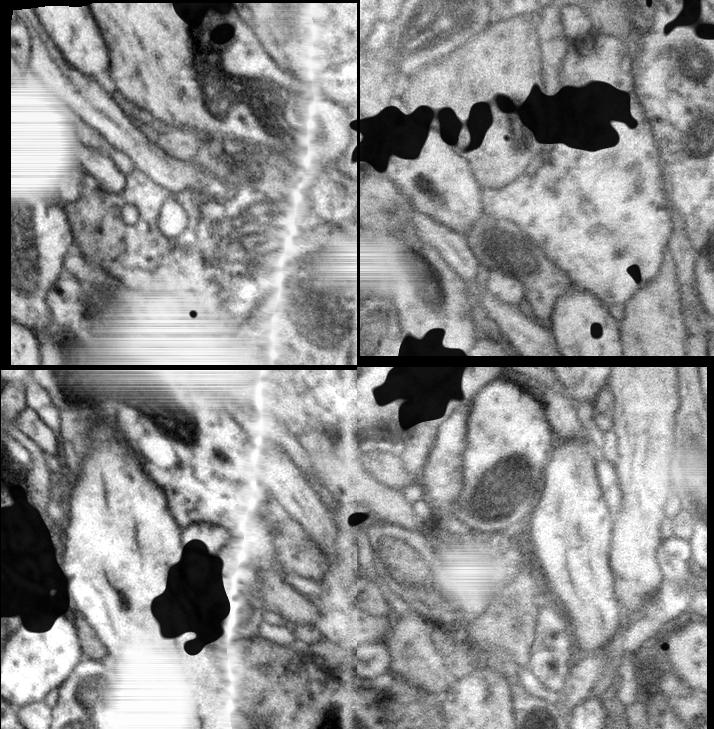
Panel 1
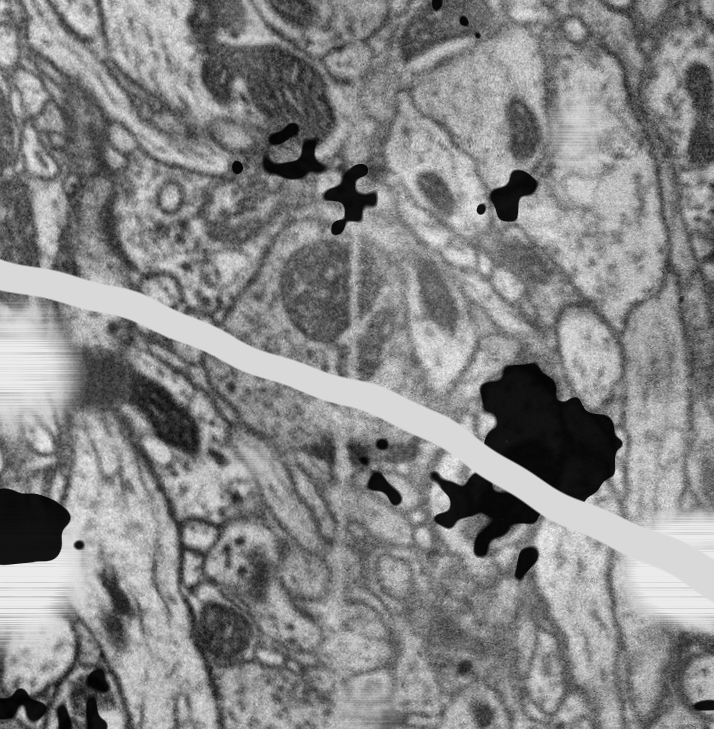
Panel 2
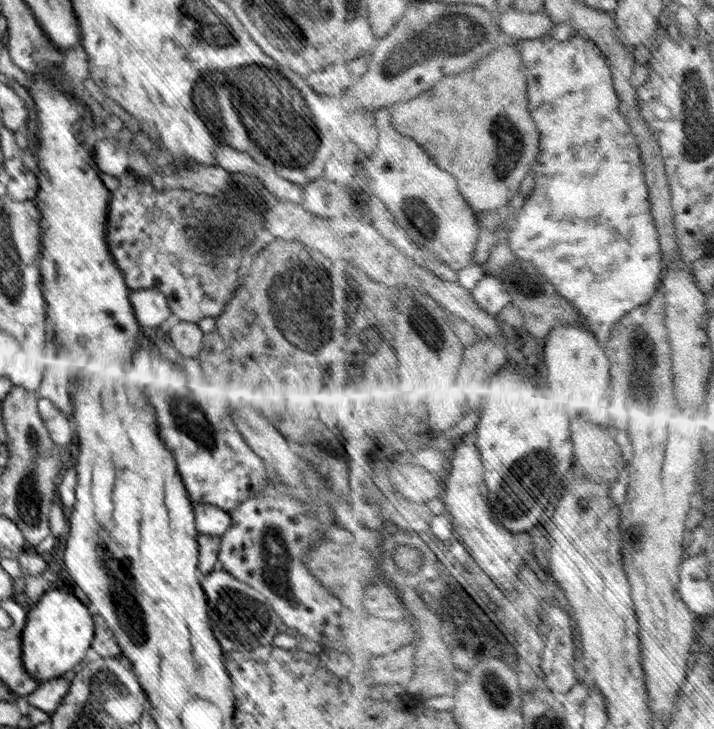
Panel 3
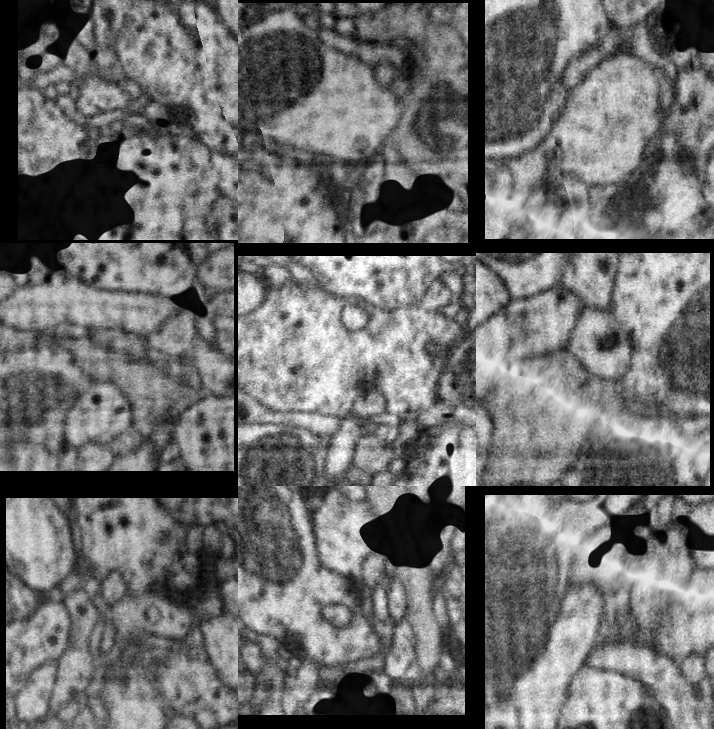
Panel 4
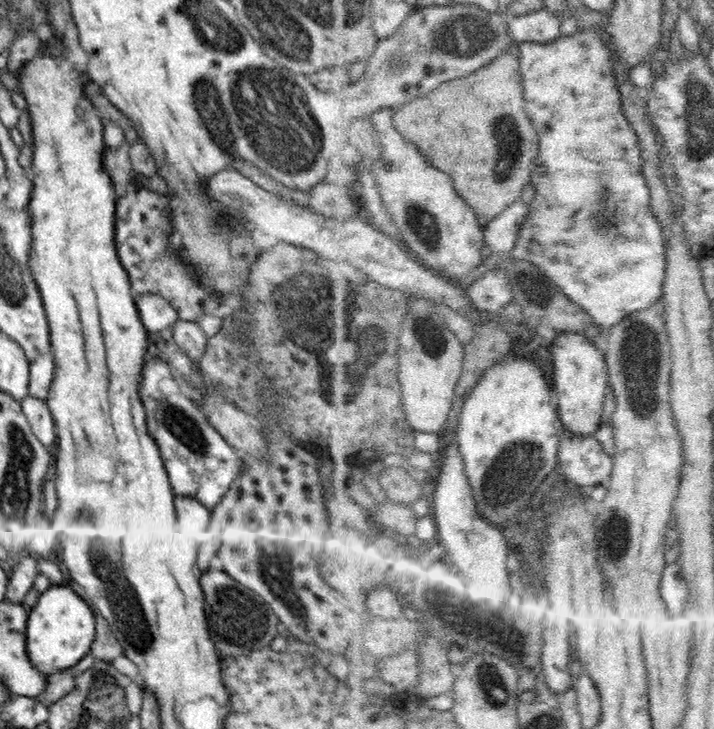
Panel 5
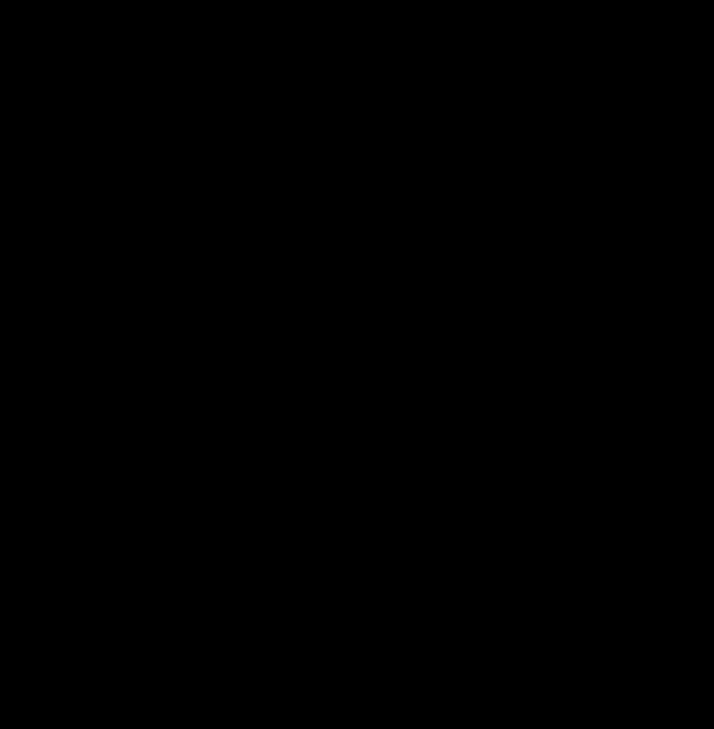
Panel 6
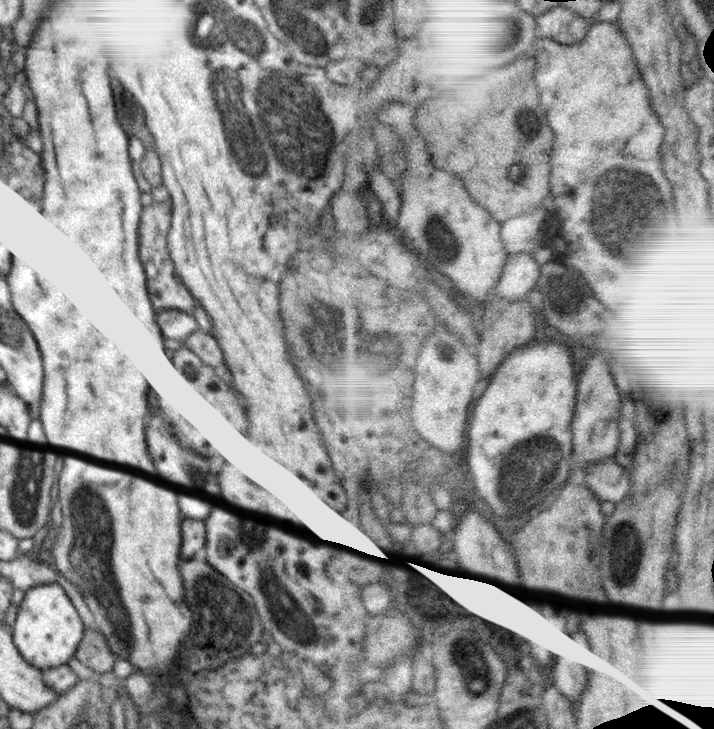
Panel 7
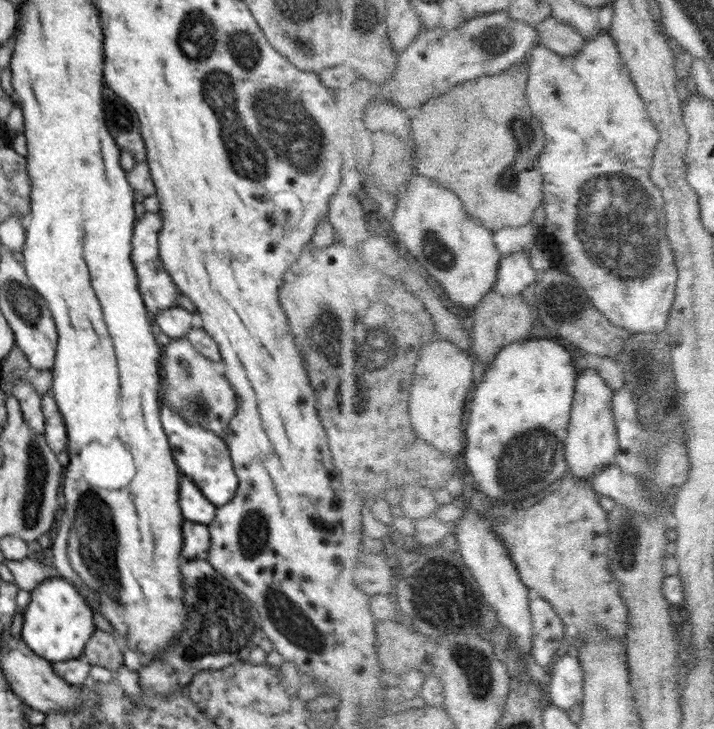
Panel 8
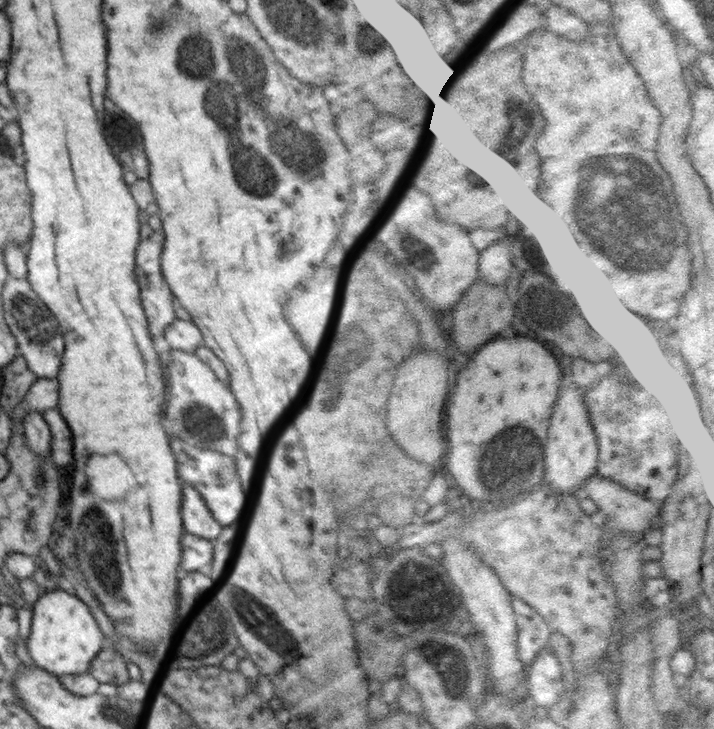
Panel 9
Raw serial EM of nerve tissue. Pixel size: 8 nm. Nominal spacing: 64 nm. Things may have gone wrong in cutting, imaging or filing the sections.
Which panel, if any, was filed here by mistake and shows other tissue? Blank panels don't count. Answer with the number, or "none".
4

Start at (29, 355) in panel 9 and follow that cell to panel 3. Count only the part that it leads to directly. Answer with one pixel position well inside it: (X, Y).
(0, 241)

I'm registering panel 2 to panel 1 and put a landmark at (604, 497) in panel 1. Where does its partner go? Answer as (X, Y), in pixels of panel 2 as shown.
(616, 491)

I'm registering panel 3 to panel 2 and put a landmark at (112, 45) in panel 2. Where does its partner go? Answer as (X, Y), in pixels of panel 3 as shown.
(95, 63)

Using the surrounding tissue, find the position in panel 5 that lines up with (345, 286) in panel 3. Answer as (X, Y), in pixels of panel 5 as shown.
(346, 286)

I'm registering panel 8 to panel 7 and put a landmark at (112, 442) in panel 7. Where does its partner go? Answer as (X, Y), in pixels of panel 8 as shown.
(123, 416)

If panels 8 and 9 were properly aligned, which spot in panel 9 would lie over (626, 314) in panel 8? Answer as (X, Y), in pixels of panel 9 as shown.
(634, 299)

